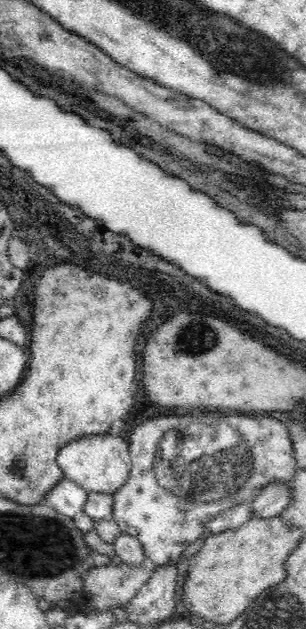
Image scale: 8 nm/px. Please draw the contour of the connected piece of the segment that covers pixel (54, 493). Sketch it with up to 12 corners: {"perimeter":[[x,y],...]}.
{"perimeter":[[63,478],[43,504],[74,517],[83,511],[88,492]]}

